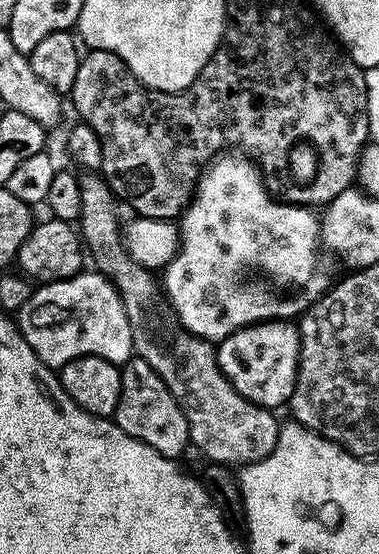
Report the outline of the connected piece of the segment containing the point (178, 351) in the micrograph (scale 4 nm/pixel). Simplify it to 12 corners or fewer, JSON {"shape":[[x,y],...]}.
{"shape":[[80,177],[78,232],[120,293],[135,356],[166,383],[209,462],[274,451],[277,414],[226,379],[131,258],[111,187]]}

